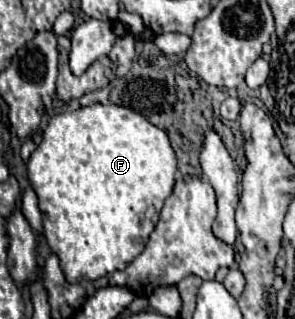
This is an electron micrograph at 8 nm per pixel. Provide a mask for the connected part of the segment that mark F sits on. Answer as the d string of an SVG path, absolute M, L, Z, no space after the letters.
M91 104L49 120L43 130L43 142L31 152L27 162L27 176L39 198L43 234L59 256L67 282L93 282L115 270L125 270L141 254L159 220L165 198L173 192L175 170L177 160L167 134L131 108Z

